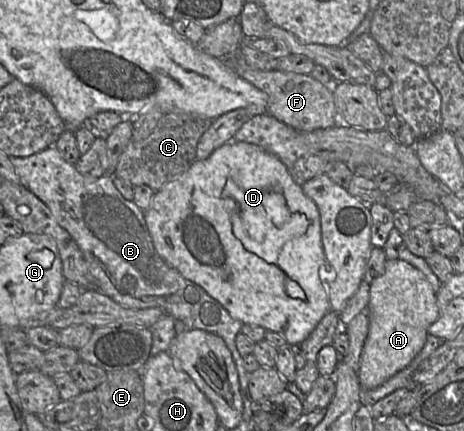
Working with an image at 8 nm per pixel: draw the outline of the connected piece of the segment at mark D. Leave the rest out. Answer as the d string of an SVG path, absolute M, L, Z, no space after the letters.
M232 140L217 148L204 160L195 160L189 169L155 191L150 206L144 211L148 231L161 258L184 278L201 286L242 324L253 324L281 335L287 345L300 345L330 311L330 303L320 279L320 267L326 263L321 241L320 214L317 205L307 197L288 173L284 164L263 148L246 142Z

